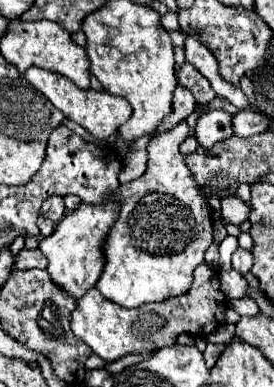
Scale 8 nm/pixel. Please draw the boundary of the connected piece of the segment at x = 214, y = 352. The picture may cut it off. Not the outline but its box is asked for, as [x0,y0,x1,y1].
[203,344,223,368]

